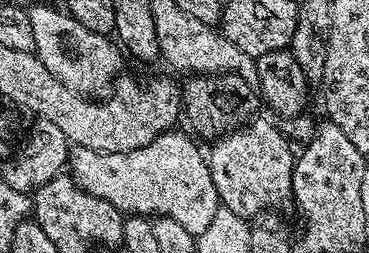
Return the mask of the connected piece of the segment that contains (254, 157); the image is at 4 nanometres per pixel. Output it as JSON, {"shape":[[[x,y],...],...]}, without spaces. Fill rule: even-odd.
{"shape":[[[260,115],[233,133],[225,133],[223,137],[213,140],[211,145],[212,150],[209,148],[206,153],[210,175],[214,179],[221,206],[234,215],[252,219],[256,205],[280,205],[293,196],[292,171],[296,168],[296,157],[281,126],[279,129],[271,125]]]}

